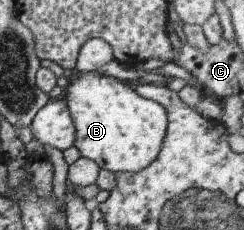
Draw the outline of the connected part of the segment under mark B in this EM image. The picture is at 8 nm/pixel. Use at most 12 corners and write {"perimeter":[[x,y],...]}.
{"perimeter":[[76,72],[62,98],[100,169],[156,160],[166,110],[130,83]]}

